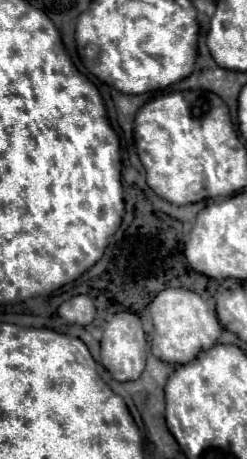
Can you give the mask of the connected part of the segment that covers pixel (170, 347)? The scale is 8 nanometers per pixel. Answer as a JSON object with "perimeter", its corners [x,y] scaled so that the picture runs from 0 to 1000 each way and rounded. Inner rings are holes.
{"perimeter":[[[672,627],[607,662],[607,688],[640,736],[615,745],[615,771],[656,789],[688,793],[761,793],[818,763],[850,763],[899,723],[899,710],[874,693],[874,680],[777,632],[745,627]]]}

